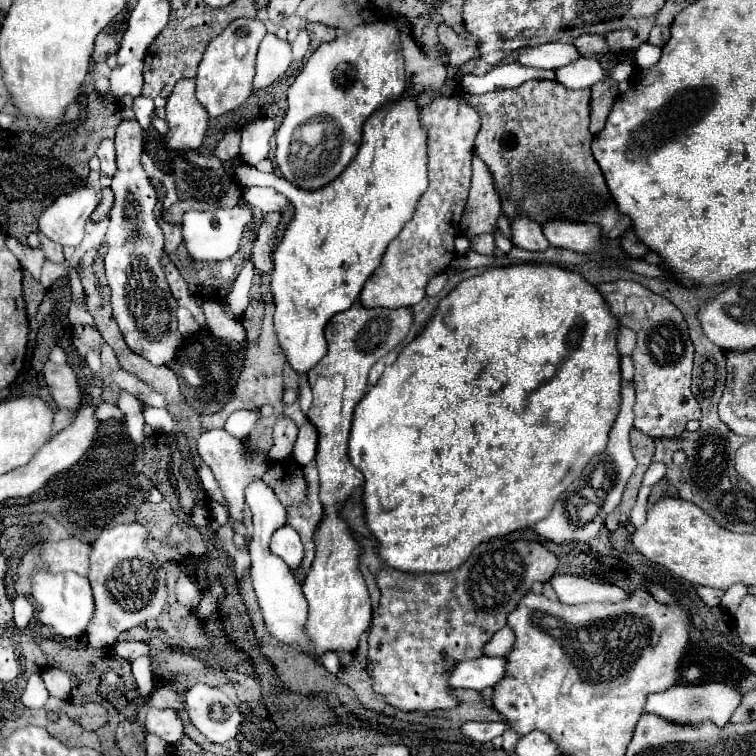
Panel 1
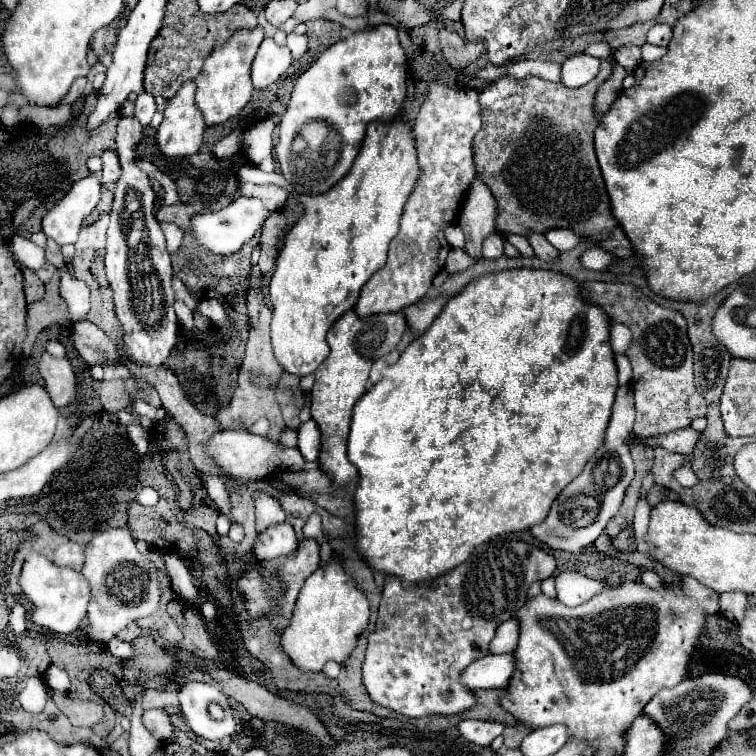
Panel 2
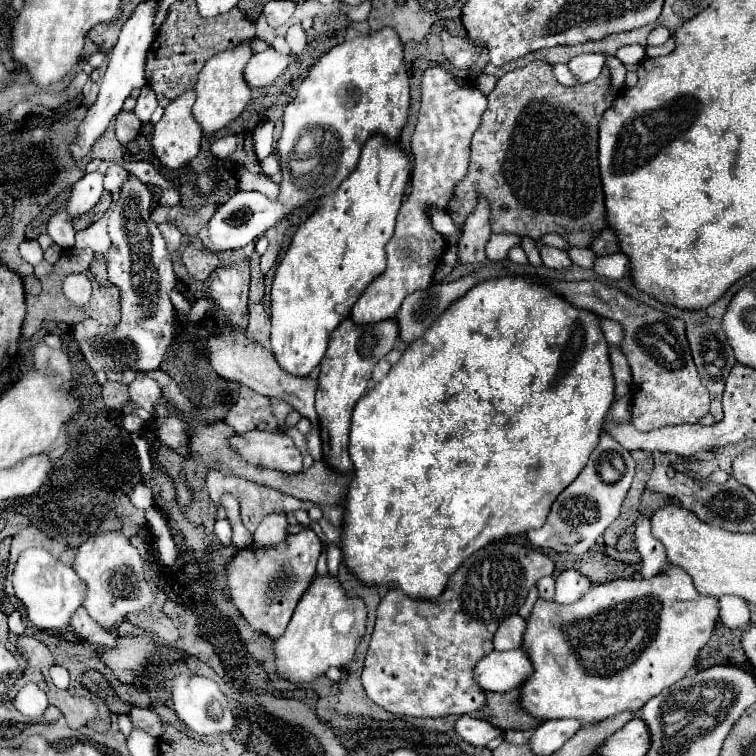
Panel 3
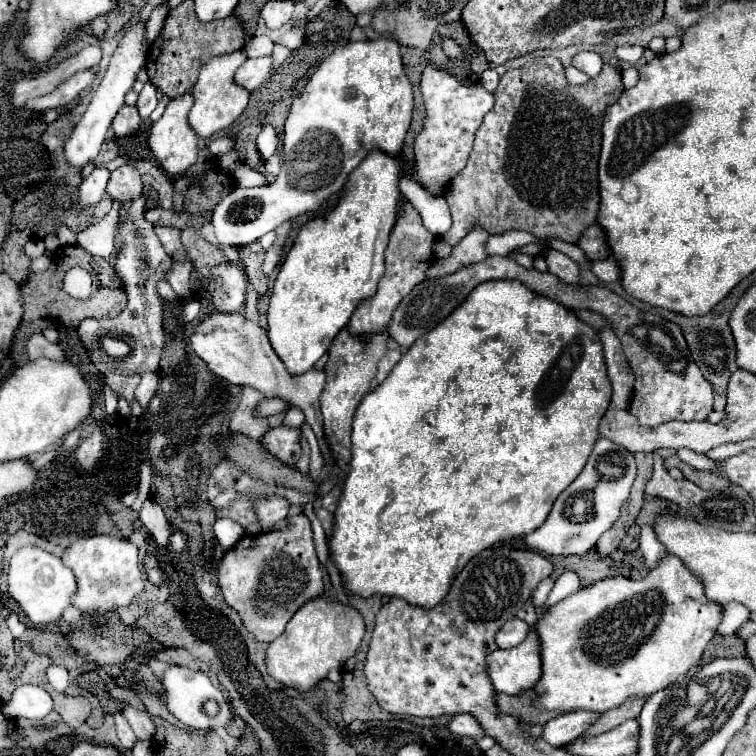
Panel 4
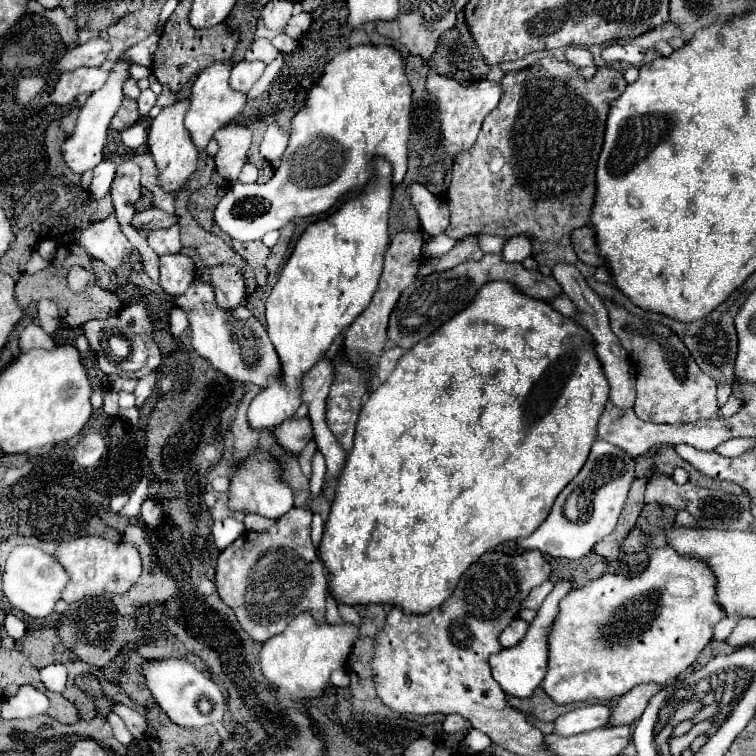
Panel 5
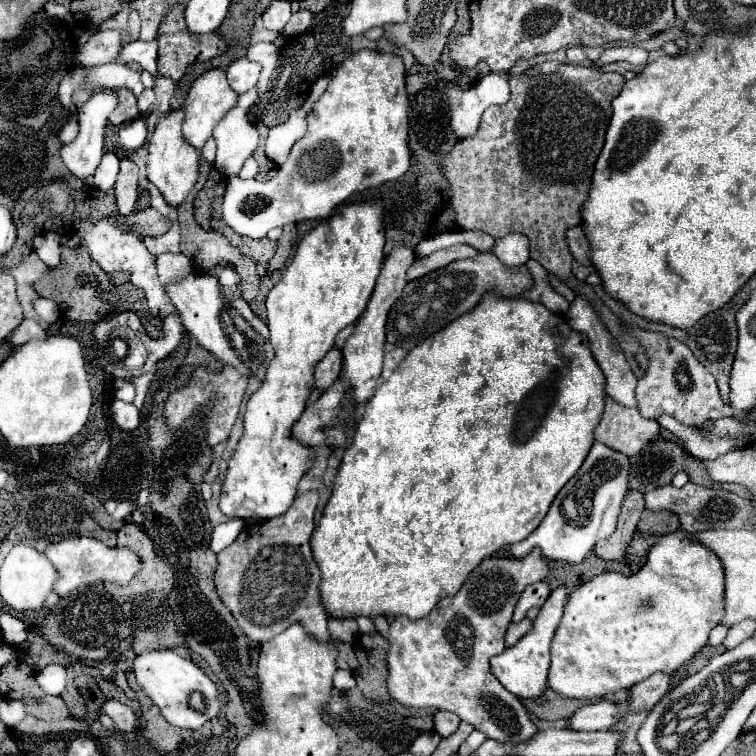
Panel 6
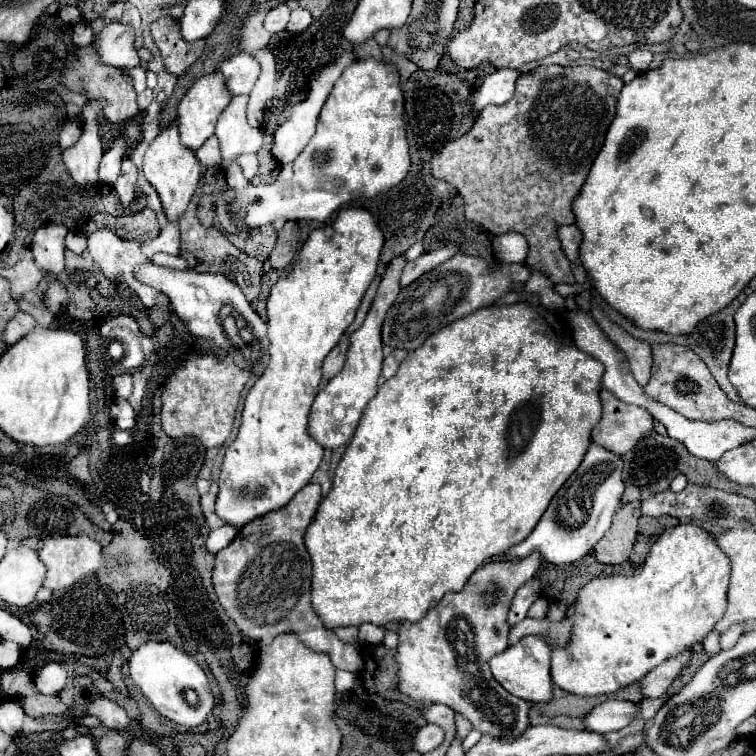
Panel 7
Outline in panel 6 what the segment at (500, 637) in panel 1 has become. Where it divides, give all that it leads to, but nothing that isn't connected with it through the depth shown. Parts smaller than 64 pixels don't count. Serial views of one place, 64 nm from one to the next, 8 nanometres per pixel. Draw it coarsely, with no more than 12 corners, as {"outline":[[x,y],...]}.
{"outline":[[532,620],[512,622],[506,630],[506,646],[514,646],[530,630]]}

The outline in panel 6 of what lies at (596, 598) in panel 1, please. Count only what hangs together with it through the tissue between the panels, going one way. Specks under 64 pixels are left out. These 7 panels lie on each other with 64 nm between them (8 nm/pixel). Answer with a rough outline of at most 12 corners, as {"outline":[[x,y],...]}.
{"outline":[[566,586],[548,596],[530,632],[490,660],[514,696],[546,690],[550,642]]}

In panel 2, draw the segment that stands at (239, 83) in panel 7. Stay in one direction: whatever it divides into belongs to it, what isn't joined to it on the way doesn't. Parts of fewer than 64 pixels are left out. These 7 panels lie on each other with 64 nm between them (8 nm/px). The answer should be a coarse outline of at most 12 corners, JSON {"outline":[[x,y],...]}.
{"outline":[[264,38],[252,62],[254,88],[274,84],[292,64],[286,46]]}

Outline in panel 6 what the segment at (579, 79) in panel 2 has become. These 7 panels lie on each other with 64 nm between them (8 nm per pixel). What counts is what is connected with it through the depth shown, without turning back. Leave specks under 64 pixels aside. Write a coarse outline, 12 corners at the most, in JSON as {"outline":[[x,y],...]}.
{"outline":[[580,46],[566,50],[570,64],[584,64],[588,56]]}

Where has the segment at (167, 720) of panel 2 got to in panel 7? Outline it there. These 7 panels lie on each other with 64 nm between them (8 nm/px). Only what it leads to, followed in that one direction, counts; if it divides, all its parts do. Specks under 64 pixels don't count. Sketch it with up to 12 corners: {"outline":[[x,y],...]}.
{"outline":[[96,698],[88,714],[112,730],[130,724],[128,712],[108,698]]}

